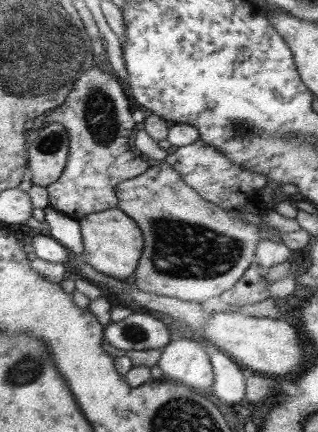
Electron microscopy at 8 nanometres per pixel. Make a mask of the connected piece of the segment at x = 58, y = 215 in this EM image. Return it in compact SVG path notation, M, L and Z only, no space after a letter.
M48 205L45 210L45 221L50 226L50 237L57 240L69 252L83 256L83 242L79 221L70 218Z

